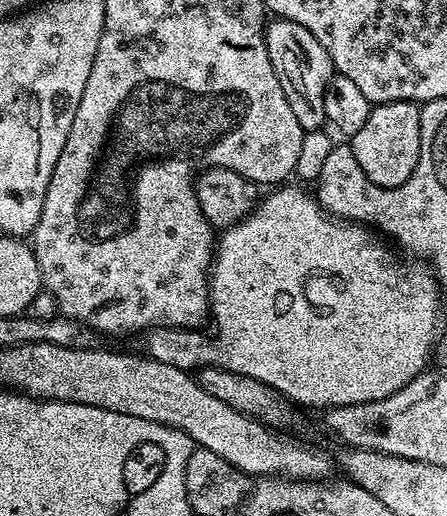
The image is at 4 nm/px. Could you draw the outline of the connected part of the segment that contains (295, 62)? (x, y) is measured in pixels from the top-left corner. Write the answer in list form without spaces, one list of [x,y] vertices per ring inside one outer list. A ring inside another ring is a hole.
[[[283,19],[269,20],[264,38],[270,63],[282,83],[282,91],[286,91],[286,103],[290,103],[298,123],[305,131],[324,129],[324,96],[328,82],[334,76],[332,60],[326,47],[322,47],[322,43],[318,43],[318,39],[314,39],[314,35],[306,31],[306,27]]]

